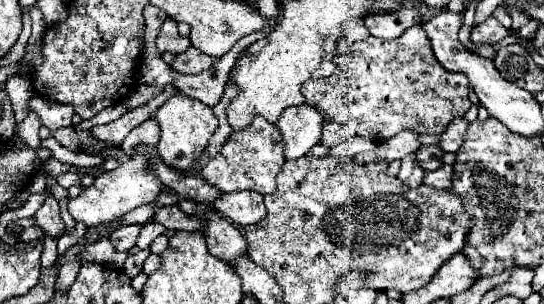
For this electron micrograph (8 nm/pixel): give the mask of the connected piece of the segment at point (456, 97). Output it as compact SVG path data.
M420 25L406 29L398 39L392 41L368 37L364 41L350 43L348 51L344 55L336 55L334 63L336 63L336 71L330 77L316 79L316 109L324 117L328 115L328 119L336 123L354 123L358 135L366 139L386 141L404 129L414 133L438 135L452 119L462 117L472 105L468 99L470 93L468 79L444 71L444 67L436 63L436 57L432 55L430 39L426 37Z

